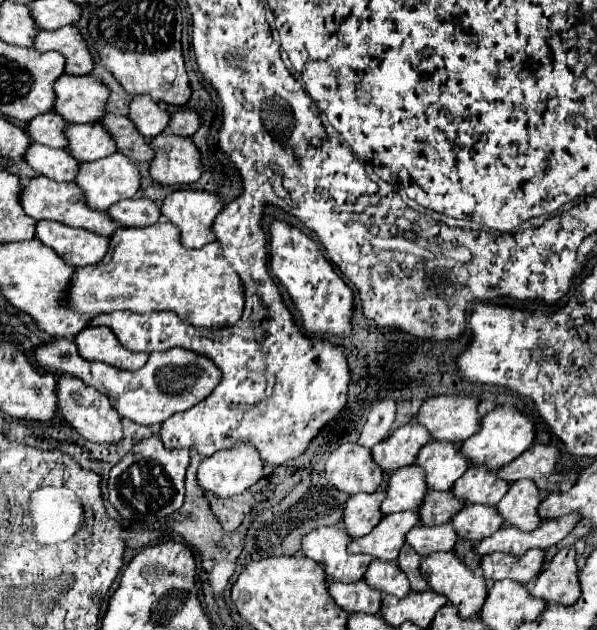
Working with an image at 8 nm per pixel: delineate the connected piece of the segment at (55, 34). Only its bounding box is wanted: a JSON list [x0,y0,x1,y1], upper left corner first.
[33,26,93,76]

